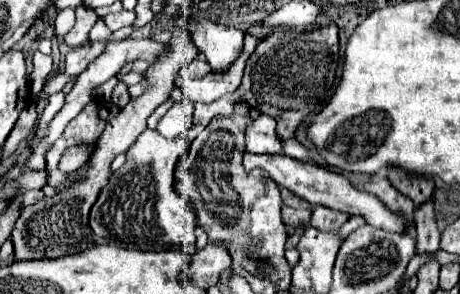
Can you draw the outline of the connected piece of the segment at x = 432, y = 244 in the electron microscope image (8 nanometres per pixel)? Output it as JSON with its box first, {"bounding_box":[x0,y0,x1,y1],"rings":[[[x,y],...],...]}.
{"bounding_box":[414,201,440,255],"rings":[[[426,201],[426,205],[420,205],[414,213],[416,223],[416,255],[424,253],[436,253],[440,247],[440,233],[434,221],[432,201]]]}

